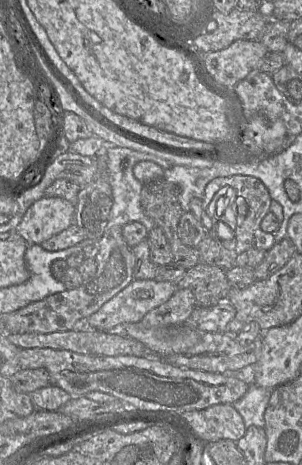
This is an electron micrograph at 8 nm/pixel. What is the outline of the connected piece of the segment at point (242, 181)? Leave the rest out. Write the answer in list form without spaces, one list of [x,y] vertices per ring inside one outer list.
[[[246,175],[218,177],[216,183],[224,183],[236,191],[236,239],[235,252],[257,248],[269,251],[277,242],[273,233],[261,229],[263,218],[270,212],[271,197],[265,185],[257,178]]]

